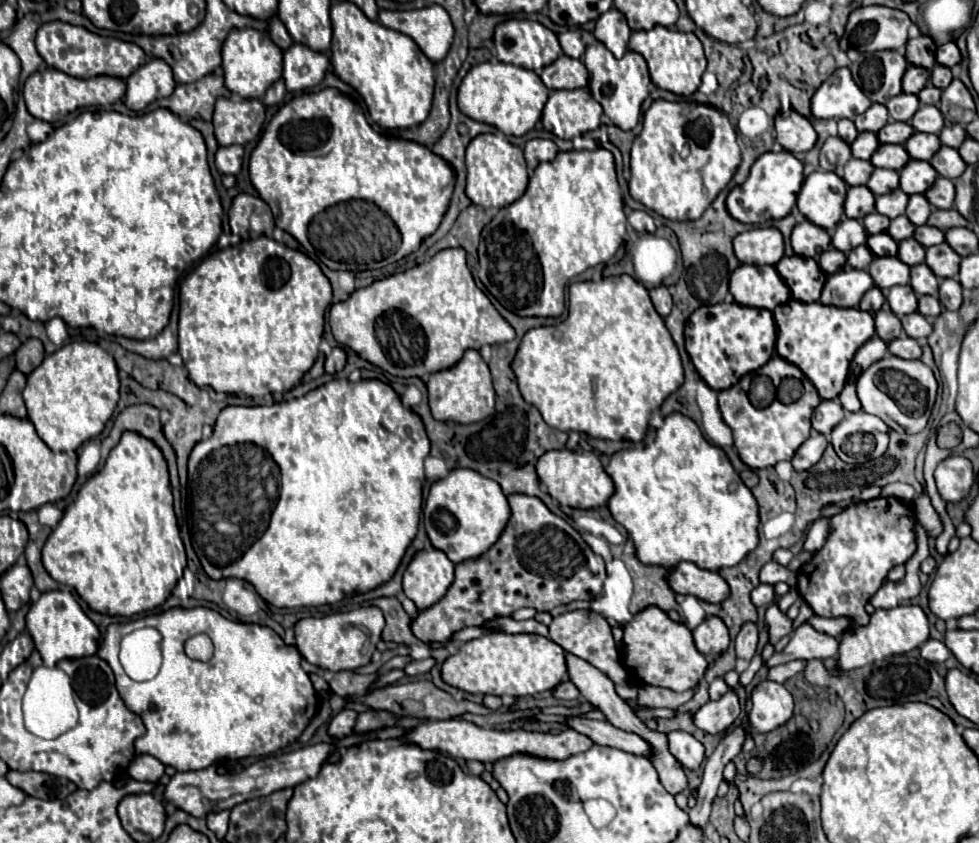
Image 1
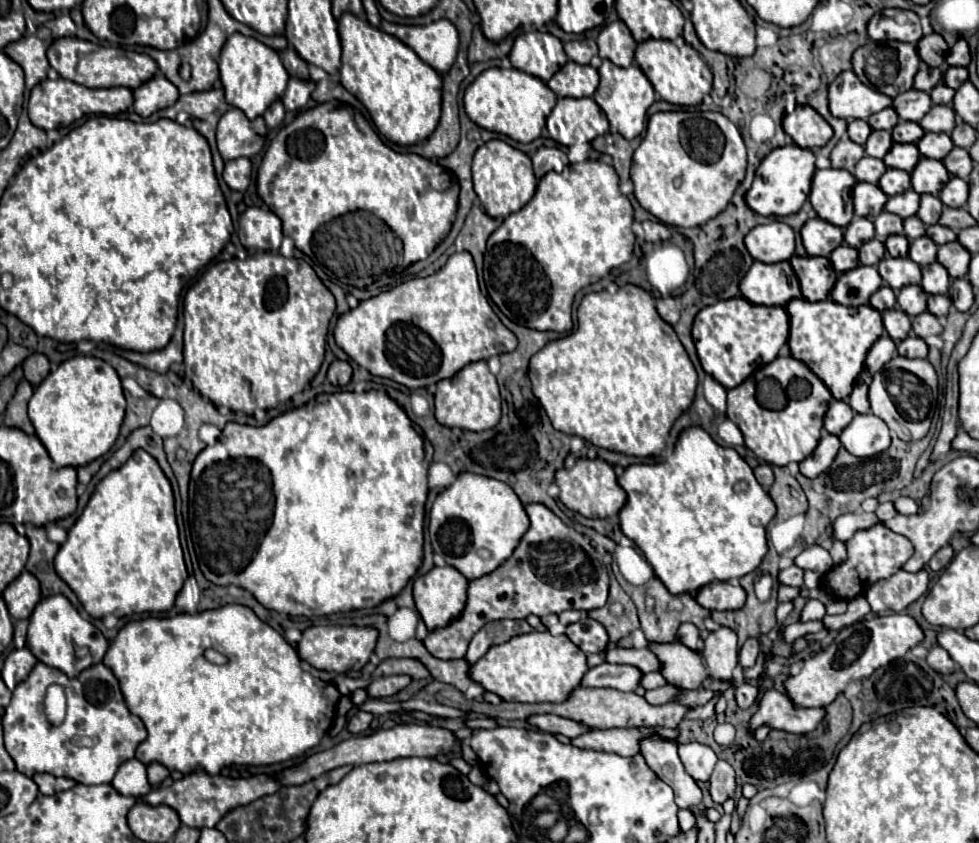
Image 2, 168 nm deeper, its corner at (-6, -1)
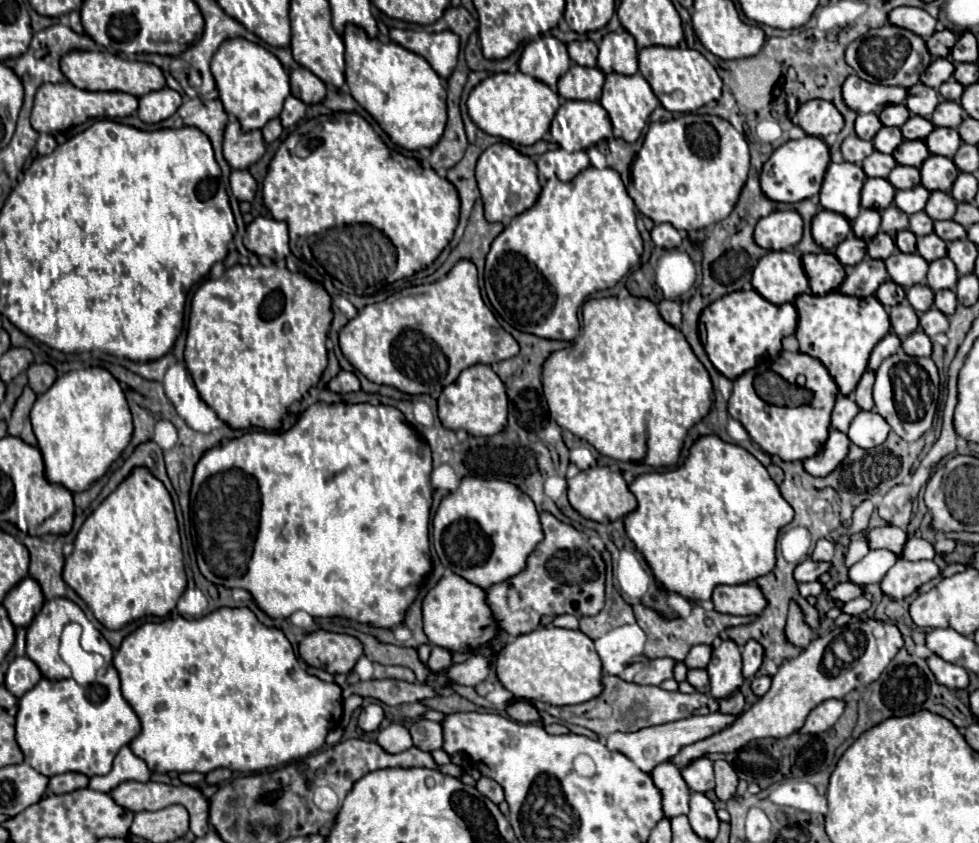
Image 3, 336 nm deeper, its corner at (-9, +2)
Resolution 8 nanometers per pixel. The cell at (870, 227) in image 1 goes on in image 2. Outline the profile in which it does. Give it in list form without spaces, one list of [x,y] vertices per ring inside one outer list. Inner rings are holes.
[[[881,211],[875,219],[875,231],[877,237],[885,239],[889,235],[901,235],[903,233],[903,219],[899,215],[893,215],[889,211]]]

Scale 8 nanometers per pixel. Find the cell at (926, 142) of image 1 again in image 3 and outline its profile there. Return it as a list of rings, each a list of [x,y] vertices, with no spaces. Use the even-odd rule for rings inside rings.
[[[934,128],[924,142],[926,142],[930,154],[940,154],[940,156],[952,158],[956,154],[962,138],[952,128]]]

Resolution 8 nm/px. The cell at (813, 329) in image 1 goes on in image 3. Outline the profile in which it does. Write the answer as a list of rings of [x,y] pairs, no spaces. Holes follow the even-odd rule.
[[[840,292],[824,296],[800,294],[796,296],[794,306],[798,310],[796,338],[800,342],[800,352],[820,360],[844,396],[852,394],[866,370],[872,348],[890,332],[890,320],[884,306],[876,296],[852,298]]]

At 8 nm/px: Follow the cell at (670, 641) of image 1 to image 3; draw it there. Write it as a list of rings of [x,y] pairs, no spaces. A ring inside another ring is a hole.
[[[690,668],[690,670],[688,670],[688,682],[690,682],[696,690],[706,688],[706,686],[708,686],[708,674],[706,674],[706,670]]]

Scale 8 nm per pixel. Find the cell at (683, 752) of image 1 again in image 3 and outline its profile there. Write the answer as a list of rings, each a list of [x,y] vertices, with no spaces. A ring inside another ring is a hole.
[[[708,756],[692,760],[682,768],[682,778],[694,792],[708,792],[714,788],[714,762]]]

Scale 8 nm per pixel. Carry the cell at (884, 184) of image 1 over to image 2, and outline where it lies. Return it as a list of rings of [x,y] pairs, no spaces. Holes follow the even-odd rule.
[[[887,169],[885,175],[879,179],[879,187],[891,197],[891,195],[899,195],[911,189],[911,175],[909,171],[901,171],[901,169]]]

